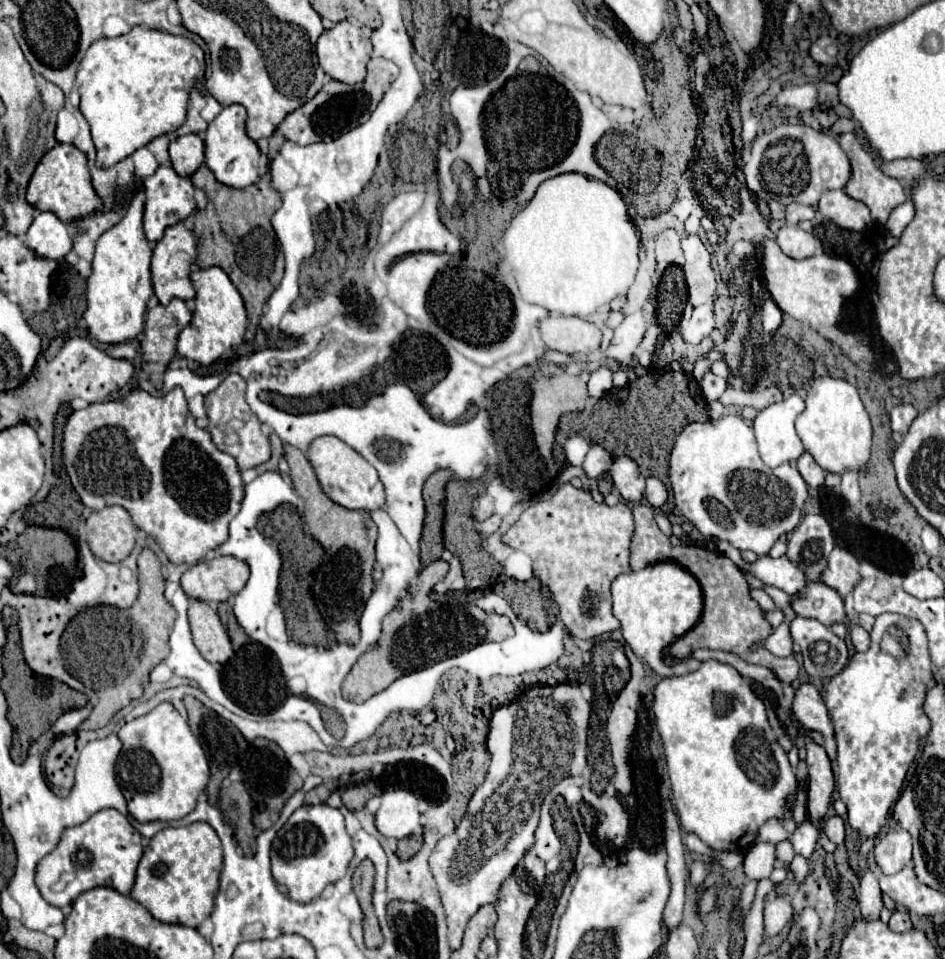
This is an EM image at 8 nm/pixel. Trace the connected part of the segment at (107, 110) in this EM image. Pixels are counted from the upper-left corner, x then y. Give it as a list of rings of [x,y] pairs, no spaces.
[[[134,27],[128,35],[98,39],[92,43],[86,51],[86,57],[78,65],[76,85],[80,93],[80,111],[90,123],[92,139],[98,151],[96,165],[112,167],[152,139],[164,133],[174,133],[186,119],[188,93],[194,83],[204,77],[204,69],[204,51],[194,41],[148,27]]]

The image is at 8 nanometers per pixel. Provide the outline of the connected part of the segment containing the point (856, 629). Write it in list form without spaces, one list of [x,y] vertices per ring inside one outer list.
[[[854,625],[854,627],[850,629],[850,639],[852,639],[856,651],[866,651],[866,649],[870,647],[870,635],[868,635],[868,631],[866,631],[864,627],[860,627],[860,625]]]

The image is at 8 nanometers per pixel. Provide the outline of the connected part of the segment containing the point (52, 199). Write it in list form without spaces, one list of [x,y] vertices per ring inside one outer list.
[[[56,143],[38,163],[28,191],[26,191],[26,201],[36,207],[38,211],[52,211],[58,215],[60,221],[74,221],[74,219],[84,219],[88,215],[94,215],[96,211],[102,211],[104,201],[102,197],[94,191],[86,155],[76,149],[74,145],[62,145]]]

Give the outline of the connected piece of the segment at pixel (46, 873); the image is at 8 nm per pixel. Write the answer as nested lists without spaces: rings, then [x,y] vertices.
[[[102,809],[86,823],[70,827],[62,833],[58,847],[38,863],[36,885],[42,897],[54,907],[72,905],[80,893],[94,887],[112,887],[128,895],[136,879],[140,857],[142,835],[116,809]]]

